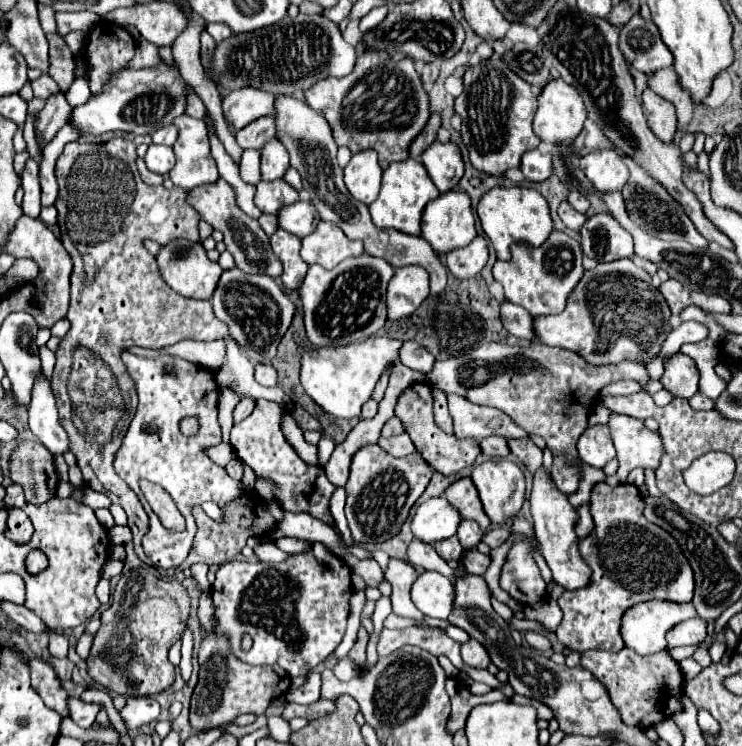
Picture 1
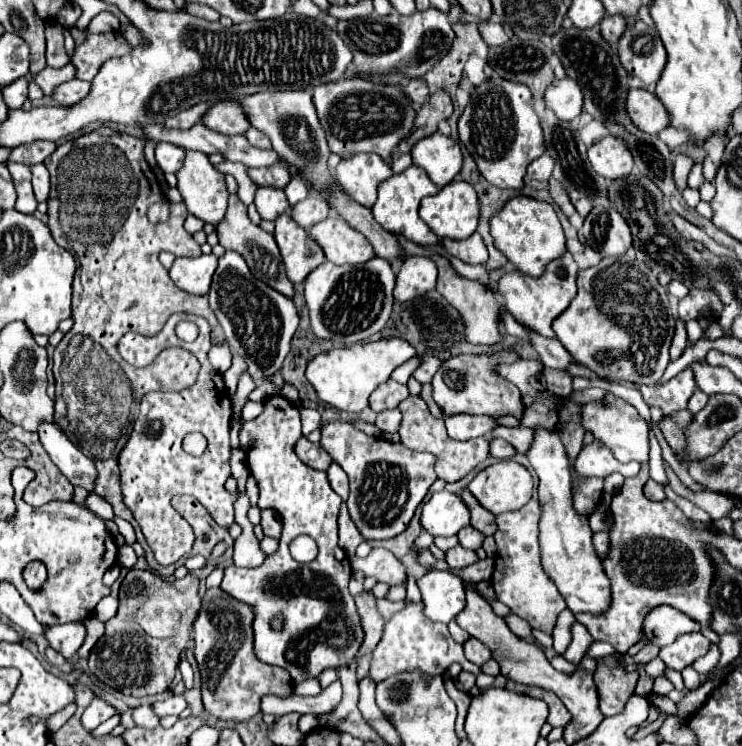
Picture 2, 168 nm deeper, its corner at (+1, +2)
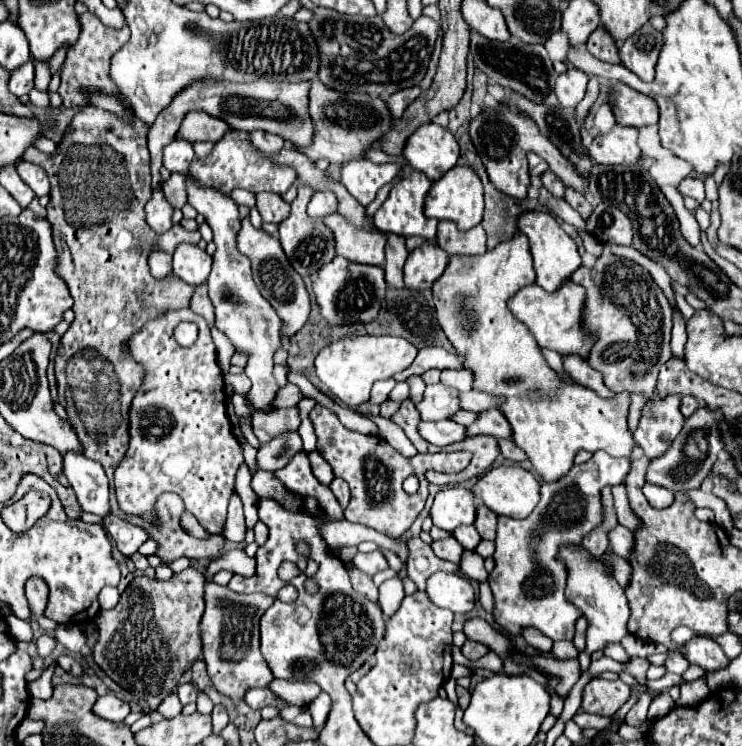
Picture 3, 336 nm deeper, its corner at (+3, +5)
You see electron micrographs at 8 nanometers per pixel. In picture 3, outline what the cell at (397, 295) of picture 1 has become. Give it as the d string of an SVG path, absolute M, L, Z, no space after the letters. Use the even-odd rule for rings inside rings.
M430 241L420 245L408 255L404 267L404 283L408 289L430 289L432 283L444 273L448 265L448 253Z

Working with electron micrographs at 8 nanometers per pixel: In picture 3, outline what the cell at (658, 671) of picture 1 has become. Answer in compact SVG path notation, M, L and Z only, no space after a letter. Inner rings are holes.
M592 679L584 687L582 711L612 717L628 701L628 697L630 697L630 687L620 679L616 681Z

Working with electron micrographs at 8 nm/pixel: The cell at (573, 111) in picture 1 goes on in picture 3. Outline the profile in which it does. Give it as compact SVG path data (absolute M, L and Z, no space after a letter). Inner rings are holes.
M570 67L556 79L556 97L562 107L576 107L584 97L588 75Z

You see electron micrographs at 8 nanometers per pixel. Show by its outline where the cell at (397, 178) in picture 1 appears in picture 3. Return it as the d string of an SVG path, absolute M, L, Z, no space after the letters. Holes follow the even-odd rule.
M410 171L406 177L402 177L390 191L388 199L384 201L384 205L376 211L374 215L374 225L380 231L386 233L396 233L402 237L410 237L410 235L420 235L428 241L432 241L436 237L436 219L428 219L424 215L424 199L428 195L432 181L422 173L422 171Z

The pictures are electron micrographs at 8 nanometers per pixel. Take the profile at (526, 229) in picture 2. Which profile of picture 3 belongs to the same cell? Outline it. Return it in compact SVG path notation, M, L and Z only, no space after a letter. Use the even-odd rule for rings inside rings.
M528 211L520 215L518 219L518 231L524 233L530 239L530 253L534 257L534 269L536 269L536 283L544 287L544 291L554 293L560 289L570 275L580 267L580 253L576 243L572 241L570 235L562 231L558 221L550 213L538 213L538 211Z

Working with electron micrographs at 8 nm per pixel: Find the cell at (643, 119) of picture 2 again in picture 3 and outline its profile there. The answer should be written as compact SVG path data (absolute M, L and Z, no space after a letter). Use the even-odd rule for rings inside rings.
M616 83L610 91L610 105L616 123L630 127L646 127L658 123L658 105L654 99L630 89L624 83Z

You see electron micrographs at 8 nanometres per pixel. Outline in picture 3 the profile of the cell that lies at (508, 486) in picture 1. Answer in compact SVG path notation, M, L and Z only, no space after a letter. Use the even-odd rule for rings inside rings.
M496 467L490 469L476 485L474 495L496 515L524 519L540 501L540 483L522 467Z

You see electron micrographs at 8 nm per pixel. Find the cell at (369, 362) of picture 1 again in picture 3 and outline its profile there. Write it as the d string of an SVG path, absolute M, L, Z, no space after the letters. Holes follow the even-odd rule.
M360 335L352 339L340 339L324 347L316 357L316 373L334 397L338 397L348 407L358 407L368 401L370 389L376 381L390 379L398 371L404 371L414 361L416 353L418 349L402 337Z

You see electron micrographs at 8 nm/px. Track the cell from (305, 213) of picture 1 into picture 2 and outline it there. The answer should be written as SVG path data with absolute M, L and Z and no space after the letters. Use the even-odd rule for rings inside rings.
M310 194L306 200L292 206L294 222L298 222L298 226L302 226L304 230L308 230L316 222L324 220L328 216L328 212L330 212L328 204L322 198L318 198L316 194Z

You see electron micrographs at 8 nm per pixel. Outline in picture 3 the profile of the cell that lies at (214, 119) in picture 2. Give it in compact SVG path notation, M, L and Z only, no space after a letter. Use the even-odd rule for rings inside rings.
M190 111L178 129L178 137L186 139L188 143L194 143L194 141L216 143L224 137L228 129L230 129L228 123L224 123L222 119L210 117L208 113L202 113L202 111Z

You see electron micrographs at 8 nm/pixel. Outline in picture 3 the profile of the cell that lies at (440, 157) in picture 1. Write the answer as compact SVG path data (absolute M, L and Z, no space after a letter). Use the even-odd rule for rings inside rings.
M424 123L408 137L402 155L412 169L422 171L430 181L438 181L458 163L460 147L448 129Z

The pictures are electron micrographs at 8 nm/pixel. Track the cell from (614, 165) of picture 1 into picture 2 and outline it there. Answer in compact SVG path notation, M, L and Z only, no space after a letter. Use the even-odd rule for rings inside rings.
M606 136L588 148L592 168L604 178L626 178L632 170L632 156L620 138Z

